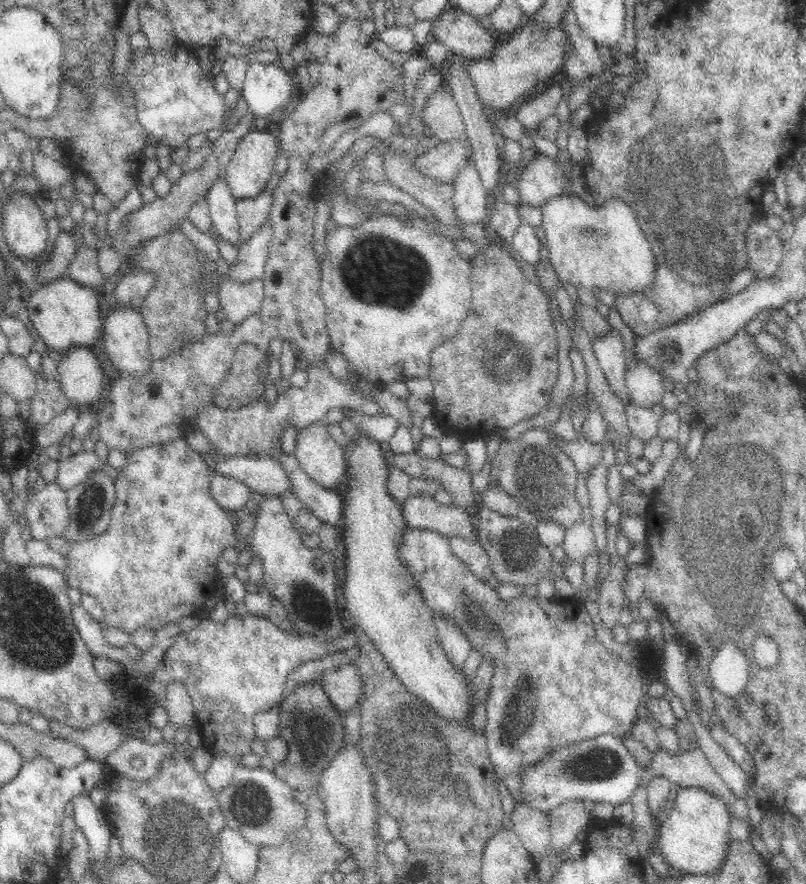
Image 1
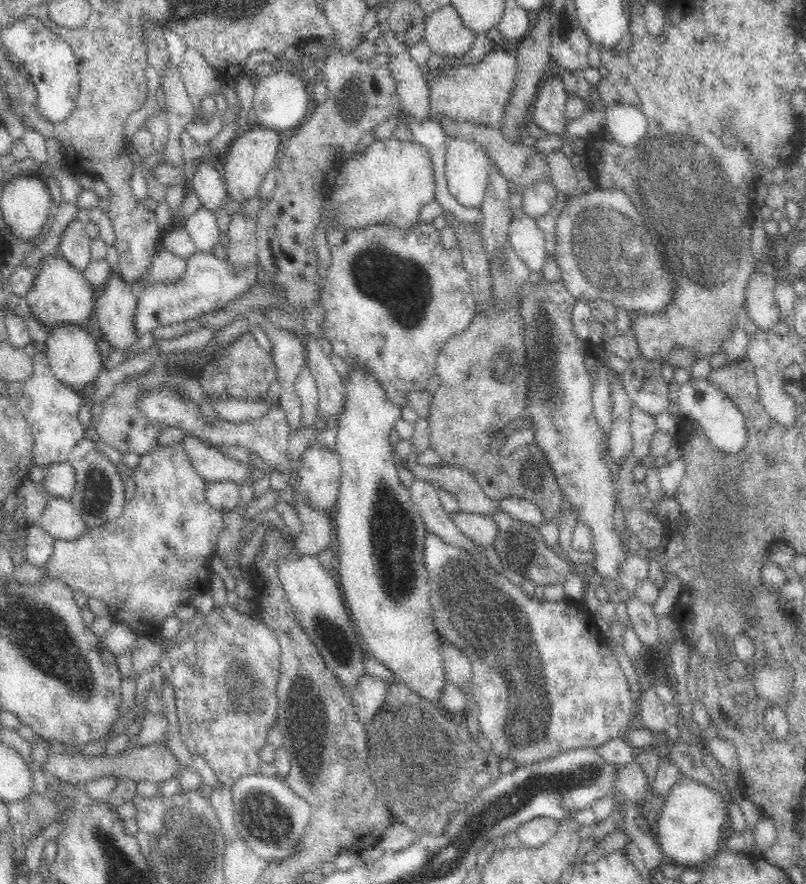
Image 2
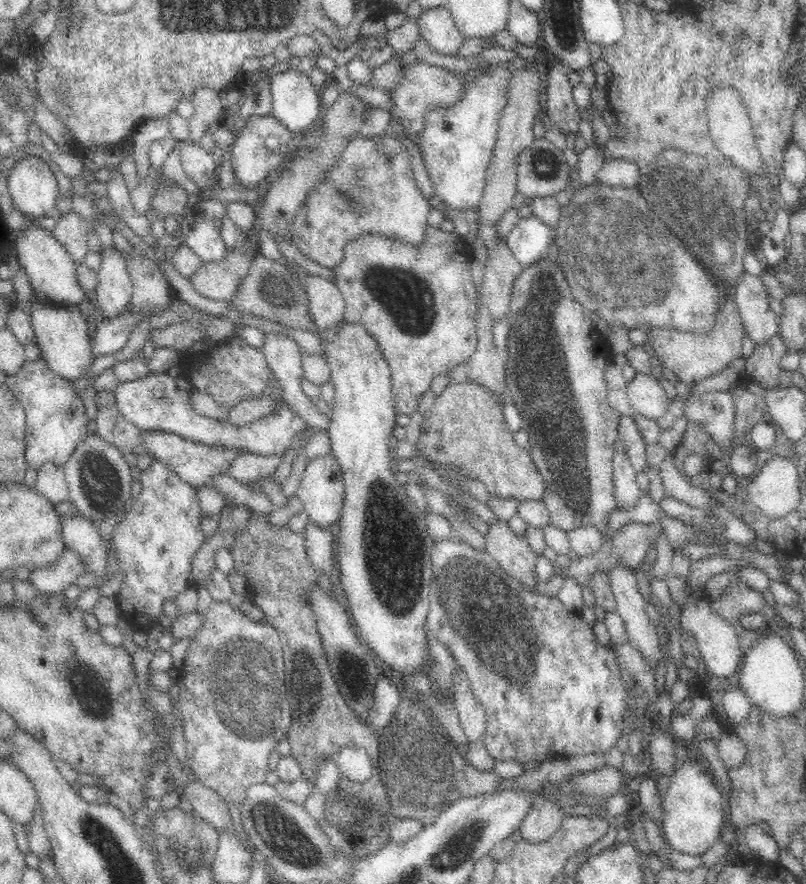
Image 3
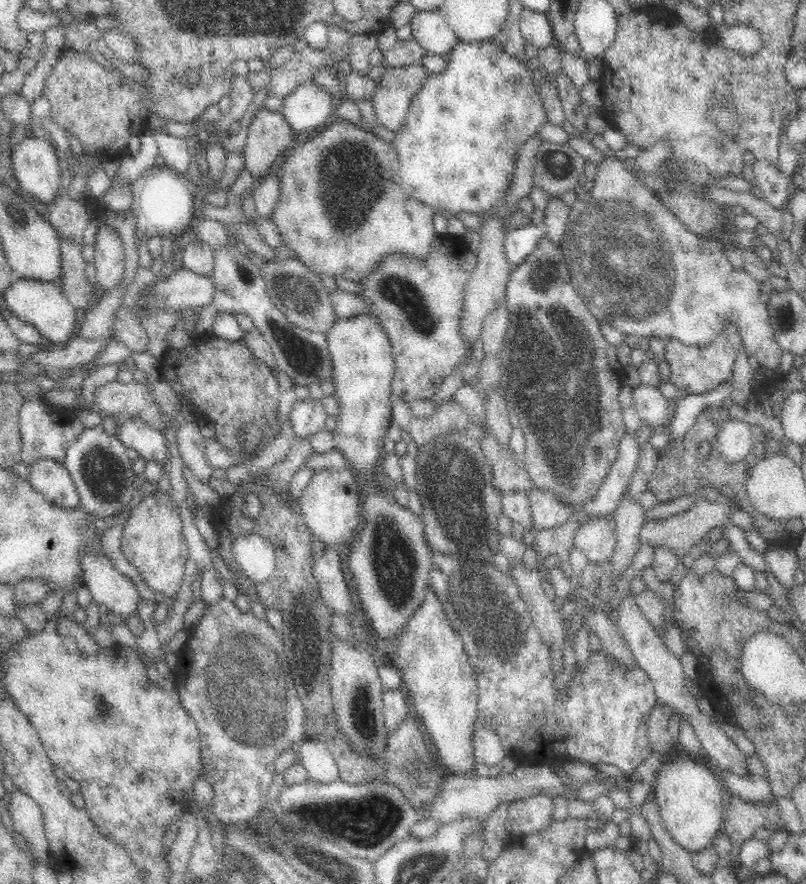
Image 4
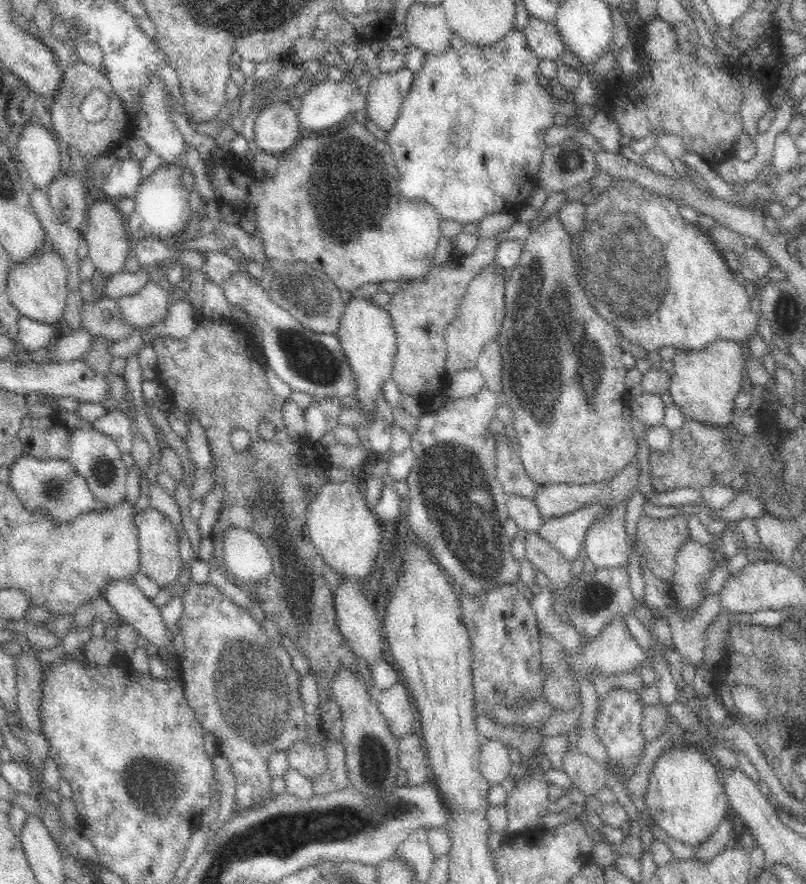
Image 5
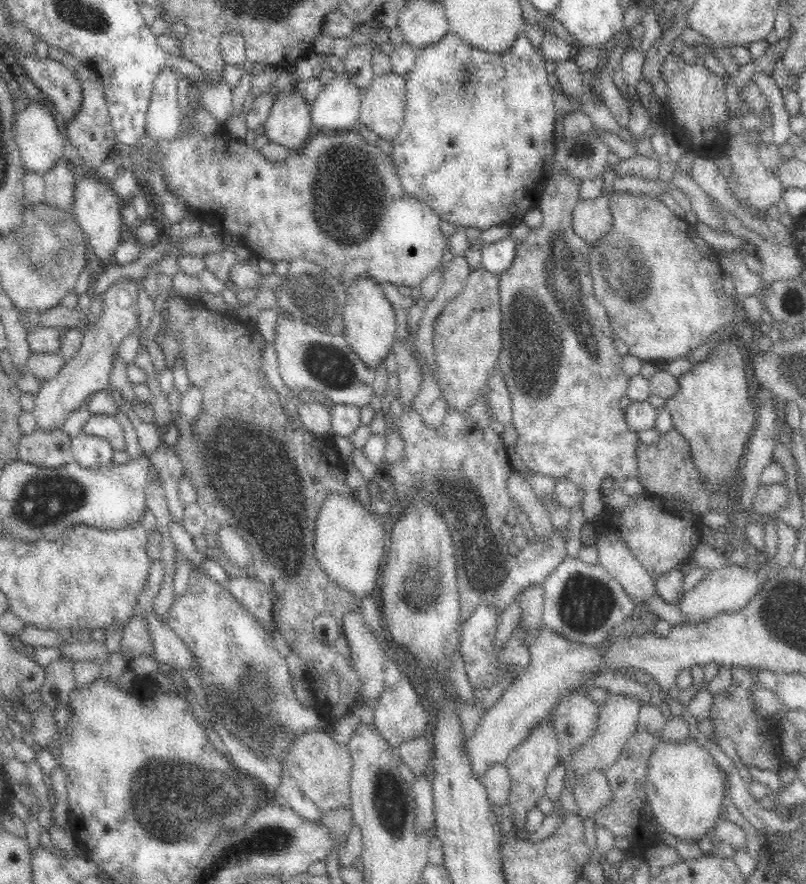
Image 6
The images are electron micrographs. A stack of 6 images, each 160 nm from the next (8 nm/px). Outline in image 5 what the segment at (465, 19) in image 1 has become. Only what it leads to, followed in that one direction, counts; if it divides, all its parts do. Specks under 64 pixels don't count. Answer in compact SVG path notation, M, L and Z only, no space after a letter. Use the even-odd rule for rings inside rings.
M413 4L406 14L402 29L407 32L409 44L428 52L444 52L451 33L444 7L440 5Z

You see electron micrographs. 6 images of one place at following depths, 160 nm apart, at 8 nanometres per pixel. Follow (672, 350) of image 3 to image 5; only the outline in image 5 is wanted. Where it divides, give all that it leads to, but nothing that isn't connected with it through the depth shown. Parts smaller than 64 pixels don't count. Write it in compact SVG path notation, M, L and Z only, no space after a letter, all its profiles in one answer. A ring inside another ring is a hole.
M730 340L712 342L700 351L674 356L674 372L671 375L669 394L686 422L700 422L707 428L725 432L736 431L741 413L735 409L734 399L743 390L743 371L747 353L740 344Z

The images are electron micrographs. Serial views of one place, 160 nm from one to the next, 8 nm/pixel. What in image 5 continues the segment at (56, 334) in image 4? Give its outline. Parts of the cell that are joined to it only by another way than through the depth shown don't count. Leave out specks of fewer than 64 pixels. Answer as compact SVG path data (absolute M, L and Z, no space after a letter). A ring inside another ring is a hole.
M42 236L42 246L30 258L12 262L8 260L7 295L16 311L29 320L55 325L61 323L68 298L70 268L59 250Z

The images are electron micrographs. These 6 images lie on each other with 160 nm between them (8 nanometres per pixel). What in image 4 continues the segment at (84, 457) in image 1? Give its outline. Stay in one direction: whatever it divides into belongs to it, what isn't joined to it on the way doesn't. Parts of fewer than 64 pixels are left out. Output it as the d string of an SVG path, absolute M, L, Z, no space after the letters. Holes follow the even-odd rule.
M42 459L31 464L28 469L26 481L46 501L68 510L79 506L78 489L60 461Z

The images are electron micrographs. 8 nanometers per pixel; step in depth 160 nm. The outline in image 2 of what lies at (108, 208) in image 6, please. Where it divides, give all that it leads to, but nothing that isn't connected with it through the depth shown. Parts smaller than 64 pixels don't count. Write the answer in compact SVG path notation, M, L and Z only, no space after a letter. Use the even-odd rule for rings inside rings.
M115 269L95 302L94 315L112 350L128 350L137 341L133 321L138 297Z

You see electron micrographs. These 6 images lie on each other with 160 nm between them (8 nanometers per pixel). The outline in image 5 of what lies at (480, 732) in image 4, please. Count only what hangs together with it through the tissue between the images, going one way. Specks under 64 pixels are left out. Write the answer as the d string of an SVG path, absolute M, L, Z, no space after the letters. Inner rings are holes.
M483 740L481 745L481 762L479 770L483 780L490 786L507 784L512 762L509 751L498 740Z

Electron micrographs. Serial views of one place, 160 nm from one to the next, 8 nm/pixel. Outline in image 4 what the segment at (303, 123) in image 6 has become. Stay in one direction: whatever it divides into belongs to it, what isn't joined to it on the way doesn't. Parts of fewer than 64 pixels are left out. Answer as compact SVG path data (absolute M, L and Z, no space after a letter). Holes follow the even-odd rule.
M257 108L247 125L245 167L259 180L273 171L272 164L282 152L291 150L294 132L281 112L264 108Z

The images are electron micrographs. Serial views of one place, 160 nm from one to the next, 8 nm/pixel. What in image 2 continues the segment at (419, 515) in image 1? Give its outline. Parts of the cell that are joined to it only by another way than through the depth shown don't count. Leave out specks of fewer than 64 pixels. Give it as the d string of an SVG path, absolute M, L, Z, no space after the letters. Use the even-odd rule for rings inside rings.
M459 513L451 515L453 523L477 546L494 546L498 527L492 515Z

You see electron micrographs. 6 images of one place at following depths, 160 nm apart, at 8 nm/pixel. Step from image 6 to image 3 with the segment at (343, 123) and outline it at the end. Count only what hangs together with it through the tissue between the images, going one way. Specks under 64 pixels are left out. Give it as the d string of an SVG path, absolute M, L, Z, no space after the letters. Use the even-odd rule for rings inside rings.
M288 70L270 82L273 98L271 115L292 134L314 128L324 107L311 80Z

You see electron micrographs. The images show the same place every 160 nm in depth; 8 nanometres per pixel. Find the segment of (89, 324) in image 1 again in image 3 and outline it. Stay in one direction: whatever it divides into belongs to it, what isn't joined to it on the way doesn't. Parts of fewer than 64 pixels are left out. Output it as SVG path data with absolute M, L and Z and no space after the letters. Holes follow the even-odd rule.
M33 221L24 230L18 232L16 244L16 257L20 263L20 270L28 276L35 299L70 308L87 299L76 281L75 262L50 230L40 227L36 221Z

